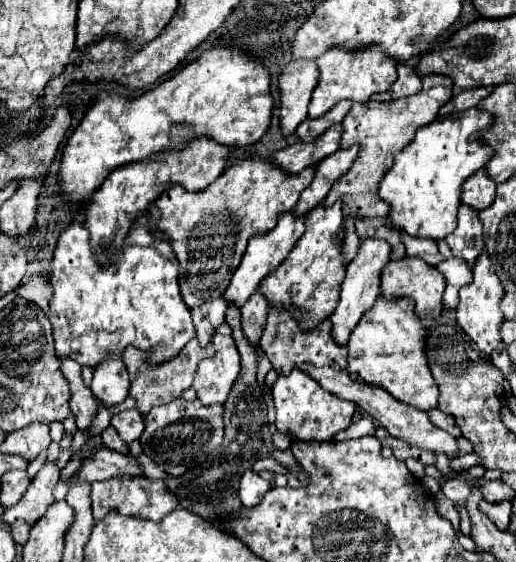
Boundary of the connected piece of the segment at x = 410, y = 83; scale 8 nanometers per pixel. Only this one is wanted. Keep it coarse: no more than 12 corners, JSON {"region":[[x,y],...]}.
{"region":[[398,66],[398,80],[372,100],[388,102],[418,94],[420,76],[412,66]]}

